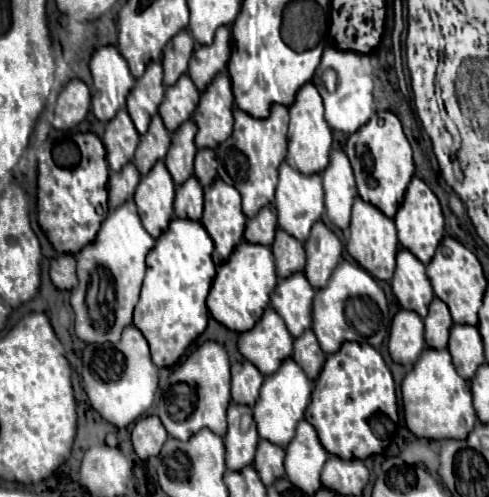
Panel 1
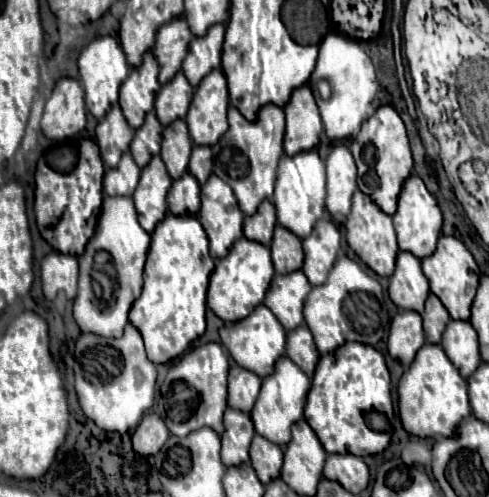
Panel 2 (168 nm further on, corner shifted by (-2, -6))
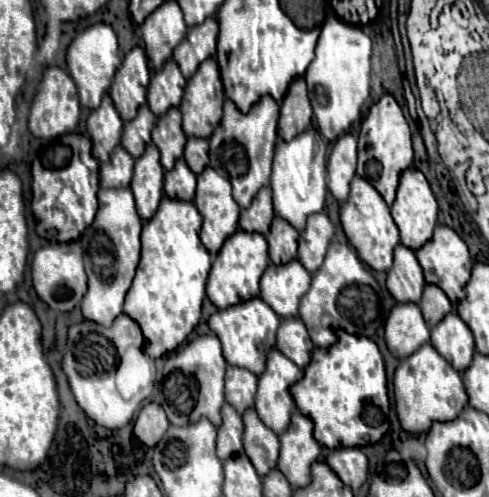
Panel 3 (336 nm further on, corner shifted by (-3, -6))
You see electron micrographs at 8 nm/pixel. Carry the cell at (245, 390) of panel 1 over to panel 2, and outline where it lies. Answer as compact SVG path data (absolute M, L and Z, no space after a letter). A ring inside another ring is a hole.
M241 366L229 370L229 408L249 414L261 390L261 378Z

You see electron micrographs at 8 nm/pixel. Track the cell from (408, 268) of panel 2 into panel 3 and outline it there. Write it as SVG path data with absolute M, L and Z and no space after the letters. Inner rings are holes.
M398 244L394 248L394 264L388 270L388 292L396 298L396 302L414 302L418 304L424 290L422 268L414 256L414 250Z

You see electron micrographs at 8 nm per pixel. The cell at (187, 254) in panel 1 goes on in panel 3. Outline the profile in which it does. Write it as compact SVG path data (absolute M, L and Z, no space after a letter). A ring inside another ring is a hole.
M162 198L154 218L142 226L142 250L134 282L126 292L124 312L138 322L144 338L148 340L148 354L162 358L166 352L176 350L200 320L202 300L206 296L206 280L212 266L208 250L200 242L202 216L194 210L192 202L178 202Z

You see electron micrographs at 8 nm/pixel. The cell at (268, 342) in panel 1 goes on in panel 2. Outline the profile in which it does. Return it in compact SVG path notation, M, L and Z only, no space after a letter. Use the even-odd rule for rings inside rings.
M263 304L257 306L247 318L243 318L243 320L231 324L231 326L223 326L219 330L219 334L221 334L221 340L223 340L225 348L233 356L233 360L239 366L243 366L243 368L253 370L261 378L273 374L277 358L281 358L285 354L287 332L281 326L281 322L275 318L275 314L267 306L263 306Z

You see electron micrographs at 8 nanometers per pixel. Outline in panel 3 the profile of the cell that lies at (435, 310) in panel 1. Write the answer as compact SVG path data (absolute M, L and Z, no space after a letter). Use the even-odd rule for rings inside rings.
M430 284L424 286L424 294L418 306L422 308L422 316L430 328L436 326L448 312L452 312L452 302L446 298L444 290Z

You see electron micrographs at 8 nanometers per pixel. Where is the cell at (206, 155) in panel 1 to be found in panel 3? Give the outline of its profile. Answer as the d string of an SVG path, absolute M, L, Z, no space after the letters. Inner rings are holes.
M188 138L182 158L186 160L186 164L190 166L190 170L194 174L200 174L208 164L208 140L204 140L204 138Z

